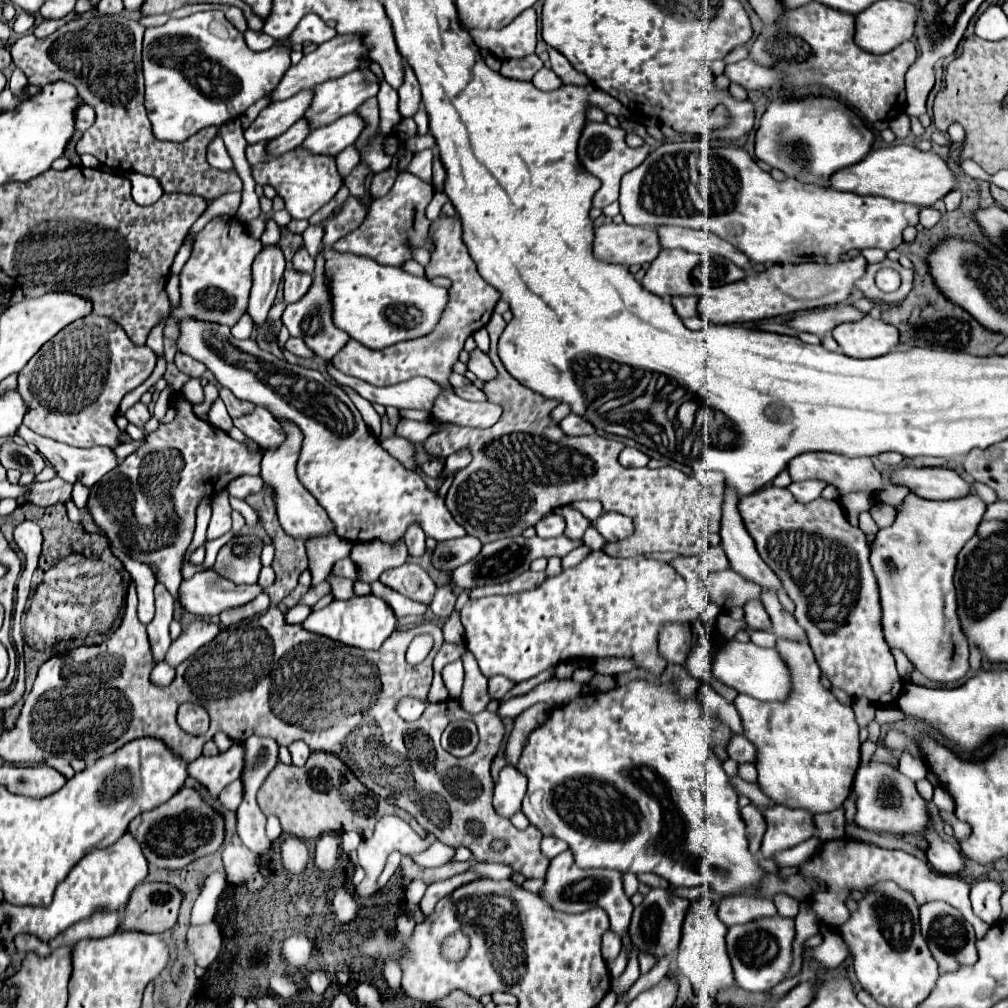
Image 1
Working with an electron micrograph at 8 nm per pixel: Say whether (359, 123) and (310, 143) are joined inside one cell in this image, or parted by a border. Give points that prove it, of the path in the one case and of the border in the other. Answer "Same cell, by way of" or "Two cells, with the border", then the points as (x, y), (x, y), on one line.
Same cell, by way of (322, 142)

